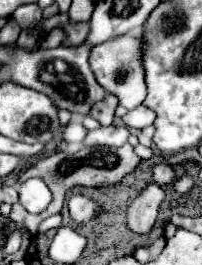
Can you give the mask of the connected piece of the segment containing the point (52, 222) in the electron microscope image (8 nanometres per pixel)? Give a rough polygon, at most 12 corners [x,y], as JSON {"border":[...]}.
{"border":[[60,213],[47,217],[38,229],[37,234],[50,229],[58,230],[62,226]]}

